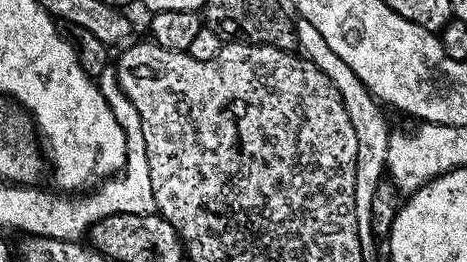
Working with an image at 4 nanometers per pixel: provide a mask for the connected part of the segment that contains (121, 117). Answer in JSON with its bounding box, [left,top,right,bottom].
[85,68,155,217]

